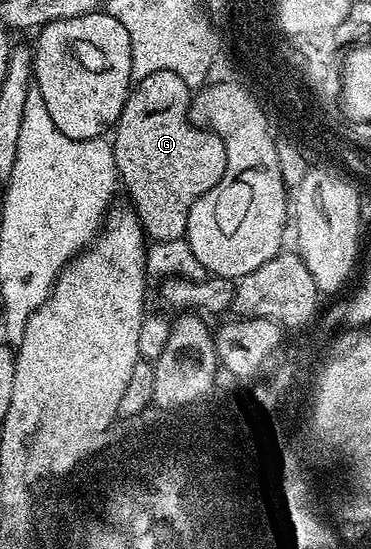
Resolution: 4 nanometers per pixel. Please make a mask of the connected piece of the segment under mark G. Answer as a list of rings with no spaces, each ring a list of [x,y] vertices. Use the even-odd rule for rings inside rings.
[[[173,71],[151,73],[149,77],[137,81],[130,90],[129,100],[123,105],[115,124],[117,132],[111,135],[117,174],[134,199],[132,202],[142,226],[154,240],[182,238],[191,205],[195,205],[203,193],[215,189],[227,169],[224,139],[212,129],[206,135],[193,133],[195,129],[191,129],[191,124],[194,120],[191,115],[183,115],[183,109],[191,109],[191,88],[187,81]]]

